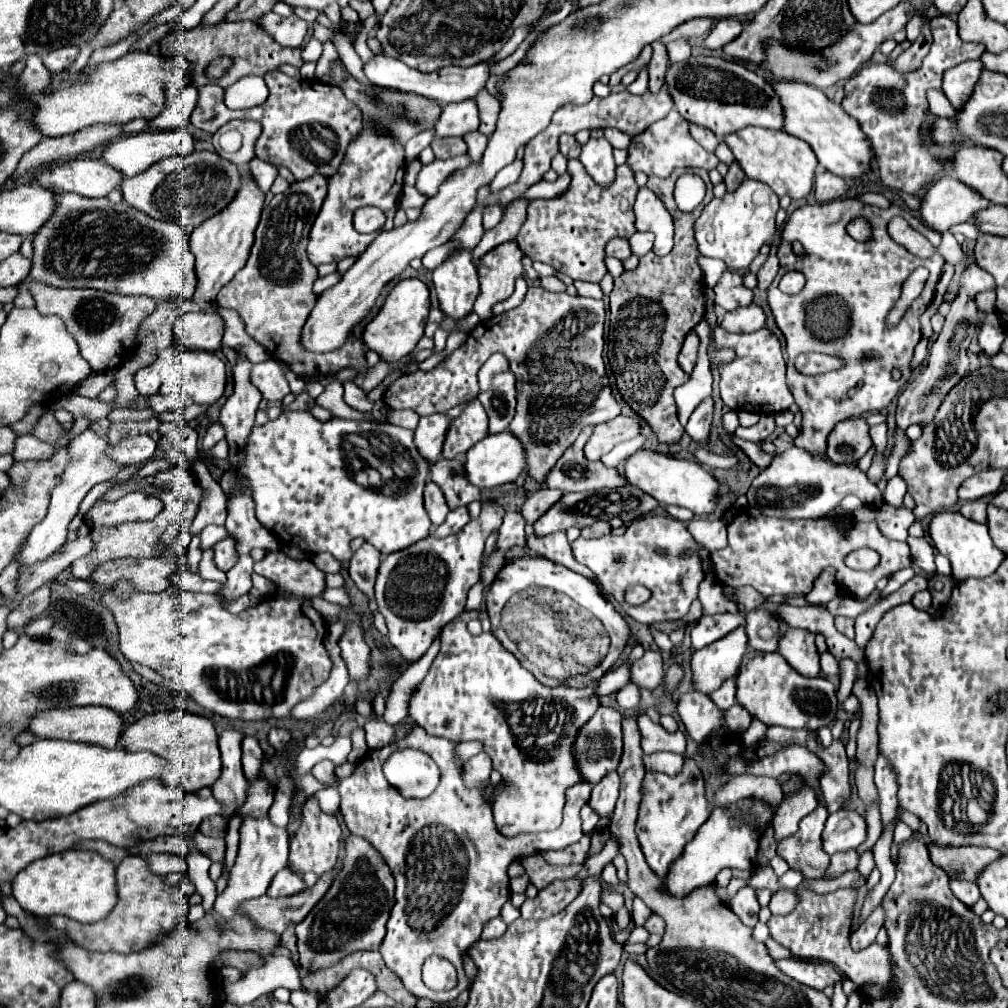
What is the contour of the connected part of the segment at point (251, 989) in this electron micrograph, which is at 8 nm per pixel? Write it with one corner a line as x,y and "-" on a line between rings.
262,955
262,959
266,961
262,967
246,971
238,983
224,987
228,1003
246,1005
278,987
286,987
290,991
296,991
302,987
300,971
288,957

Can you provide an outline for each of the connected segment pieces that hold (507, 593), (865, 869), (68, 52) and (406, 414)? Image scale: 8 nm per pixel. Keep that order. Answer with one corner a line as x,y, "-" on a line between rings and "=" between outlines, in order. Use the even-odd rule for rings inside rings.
520,557
520,559
510,561
506,567
502,567
502,571
500,571
498,577
496,577
496,581
494,581
494,583
490,585
490,589
486,591
486,607
488,607
488,615
490,615
490,623
492,623
492,633
502,641
504,647
512,647
512,649
514,649
516,645
508,639
508,635
498,633
498,631
500,631
500,613
502,613
502,607
508,603
508,599
510,599
514,593
526,589
526,585
528,585
528,587
530,587
530,585
540,585
540,587
548,587
548,589
552,589
552,591
560,591
560,593
568,595
570,599
574,599
578,605
586,607
594,617
598,617
598,619
606,625
608,635
610,635
610,639
612,639
610,649
608,649
608,653
606,653
606,657
604,657
604,673
606,673
612,665
616,665
616,663
620,661
620,655
622,655
622,651
624,651
624,647
628,645
628,639
630,639
630,627
628,627
626,619
622,617
622,613
618,613
616,609
612,611
610,601
602,595
600,587
598,587
592,579
586,579
584,575
578,575
578,573
574,573
574,571
562,567
562,565
556,565
554,561
544,559
544,557
=
868,849
868,851
864,851
862,857
860,857
858,871
860,871
862,875
870,875
870,871
872,871
874,867
876,867
876,863
874,863
874,853
872,853
872,849
=
72,45
70,47
62,47
62,49
56,49
56,51
48,53
44,57
44,65
54,75
54,73
64,71
76,59
76,55
78,55
78,47
72,47
=
392,410
387,415
387,421
394,425
415,430
420,417
412,410

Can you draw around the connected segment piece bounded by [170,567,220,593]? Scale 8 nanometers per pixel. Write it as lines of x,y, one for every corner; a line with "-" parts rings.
186,567
178,569
172,577
172,583
180,589
186,589
186,591
194,591
194,593
216,593
220,589
218,583
214,581
204,581
200,575
192,575
186,571

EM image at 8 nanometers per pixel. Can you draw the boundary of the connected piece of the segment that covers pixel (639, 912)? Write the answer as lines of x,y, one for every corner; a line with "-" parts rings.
638,897
634,899
634,909
632,909
632,921
640,927
644,925
644,921
652,915
652,911
648,909
648,905
644,905
644,901
640,901

